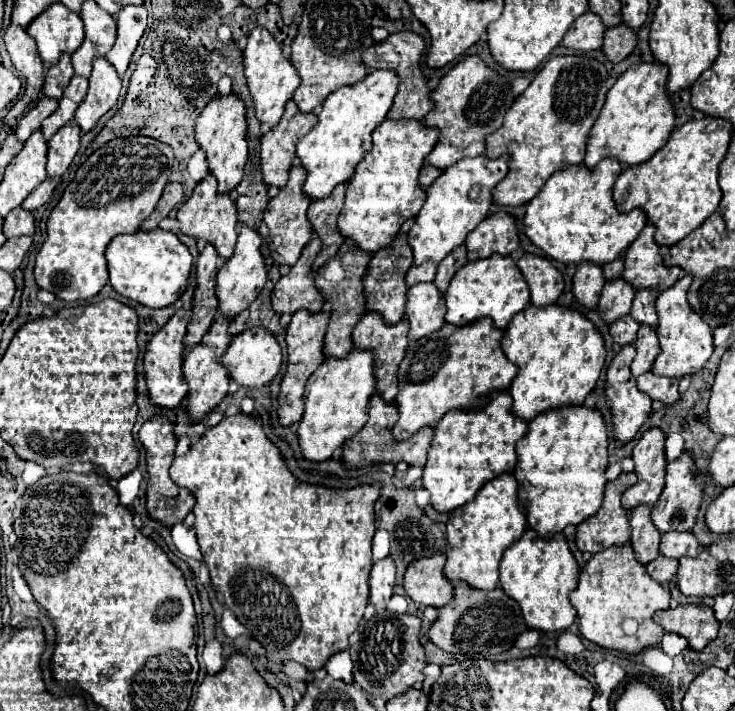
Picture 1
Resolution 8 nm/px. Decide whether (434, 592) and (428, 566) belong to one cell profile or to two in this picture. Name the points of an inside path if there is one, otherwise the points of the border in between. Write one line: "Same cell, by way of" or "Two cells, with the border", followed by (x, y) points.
Same cell, by way of (429, 579)

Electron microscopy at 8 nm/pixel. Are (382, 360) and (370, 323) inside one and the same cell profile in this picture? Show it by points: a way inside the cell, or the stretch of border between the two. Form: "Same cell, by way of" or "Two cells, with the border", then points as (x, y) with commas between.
Same cell, by way of (386, 337)

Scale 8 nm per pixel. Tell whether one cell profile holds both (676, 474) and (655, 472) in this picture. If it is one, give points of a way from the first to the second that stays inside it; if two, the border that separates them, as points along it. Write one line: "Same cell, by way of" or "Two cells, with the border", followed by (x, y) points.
Two cells, with the border (651, 508), (655, 506), (655, 503), (657, 503), (659, 497), (661, 496), (661, 493), (663, 492), (668, 462)

